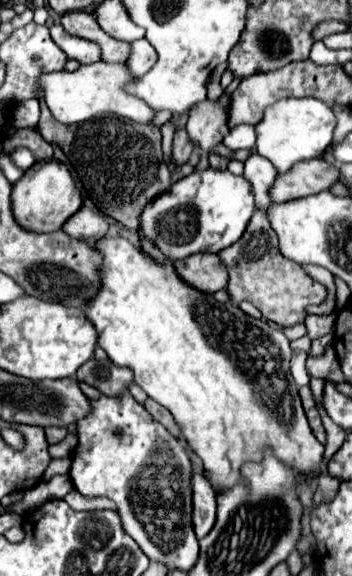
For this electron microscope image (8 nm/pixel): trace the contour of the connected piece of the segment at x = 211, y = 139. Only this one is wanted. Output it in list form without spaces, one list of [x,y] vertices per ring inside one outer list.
[[[223,92],[217,100],[205,98],[203,102],[195,104],[195,108],[191,108],[187,132],[195,146],[201,146],[203,150],[211,152],[211,148],[223,140],[223,136],[229,132],[227,126],[229,104],[231,96]]]

